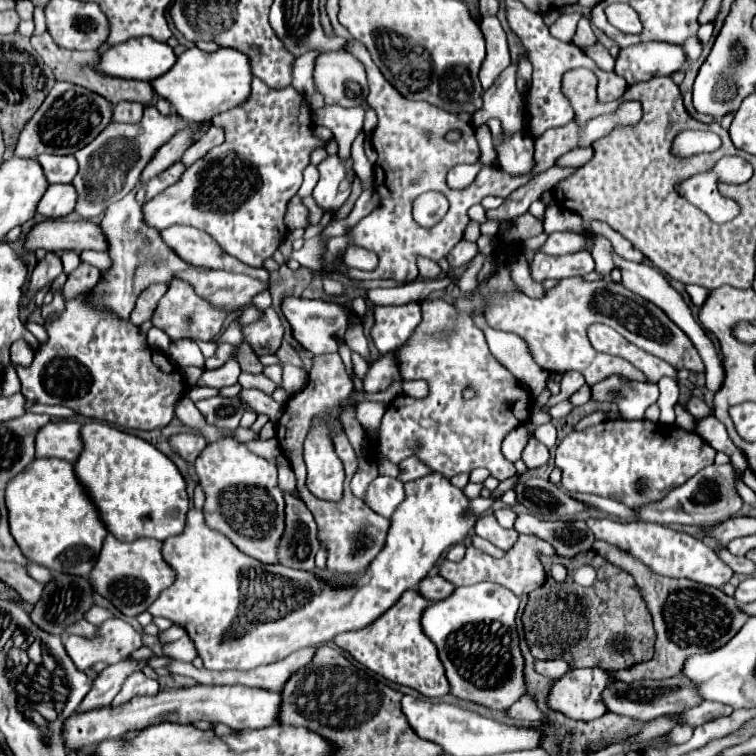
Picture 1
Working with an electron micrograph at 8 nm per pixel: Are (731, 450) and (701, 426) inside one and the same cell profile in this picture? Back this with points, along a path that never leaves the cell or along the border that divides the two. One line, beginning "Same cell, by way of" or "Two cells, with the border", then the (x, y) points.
Same cell, by way of (718, 437)

